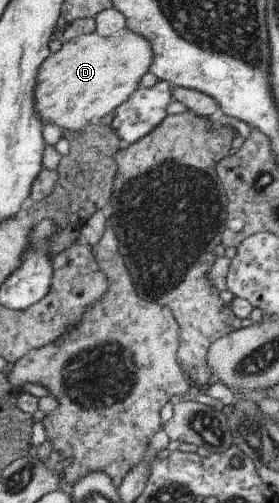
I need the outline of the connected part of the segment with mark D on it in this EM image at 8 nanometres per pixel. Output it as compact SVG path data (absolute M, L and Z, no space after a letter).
M126 30L111 38L105 38L96 31L94 34L84 34L65 41L63 48L47 59L39 73L36 96L44 123L55 123L62 131L81 132L88 129L94 121L104 119L108 113L115 112L125 101L131 99L134 92L140 89L142 77L151 71L155 61L154 43L135 31Z

